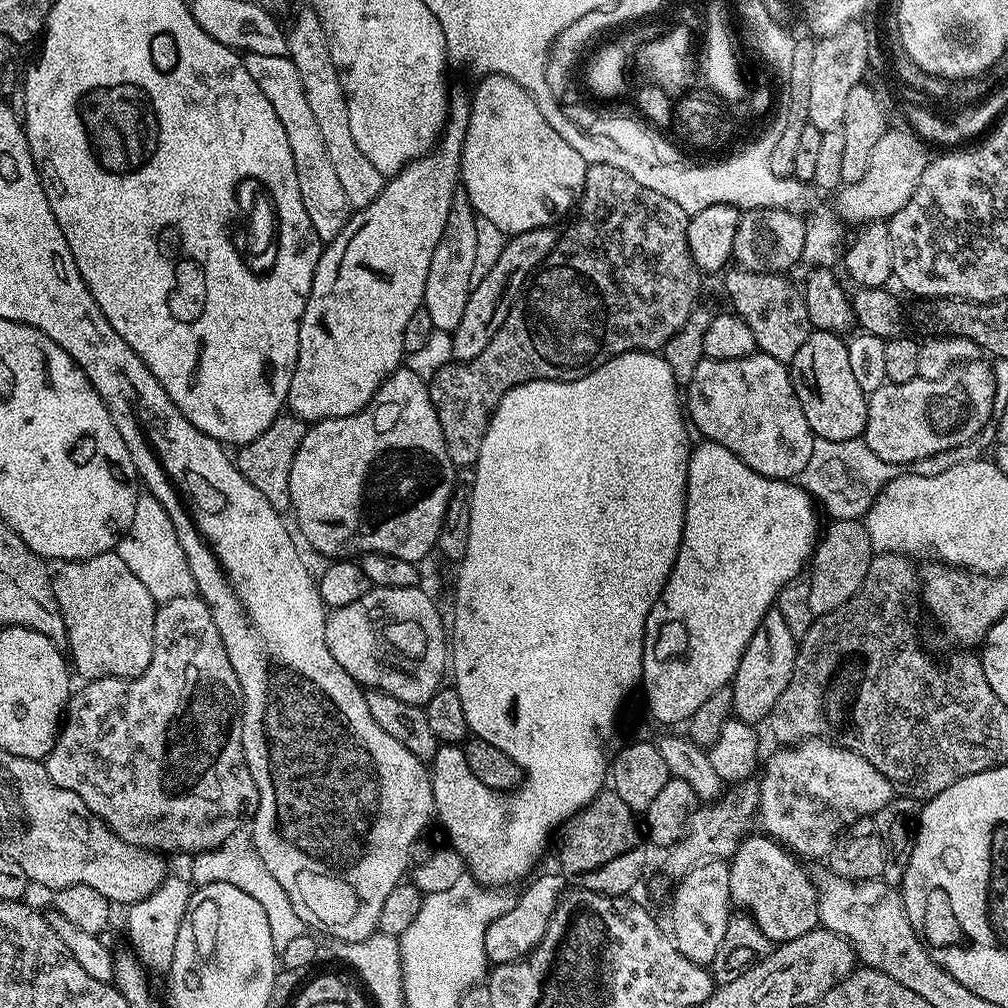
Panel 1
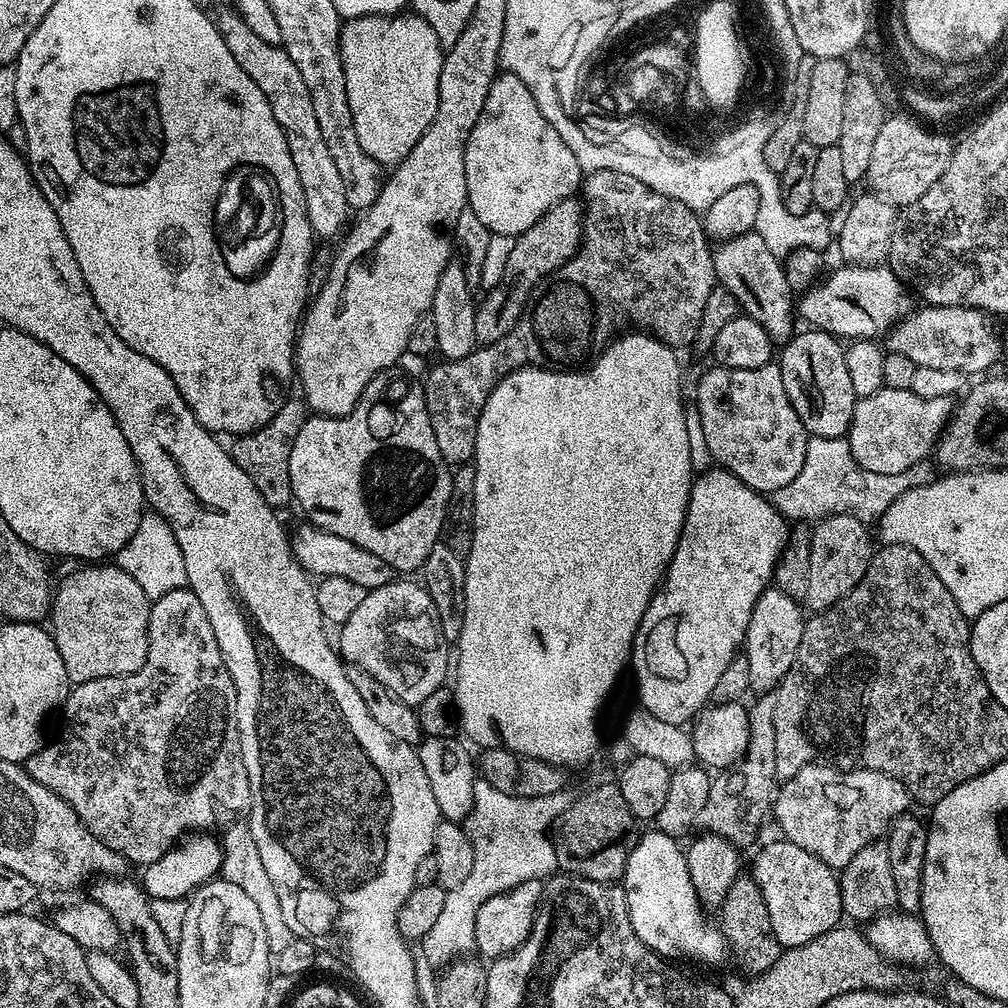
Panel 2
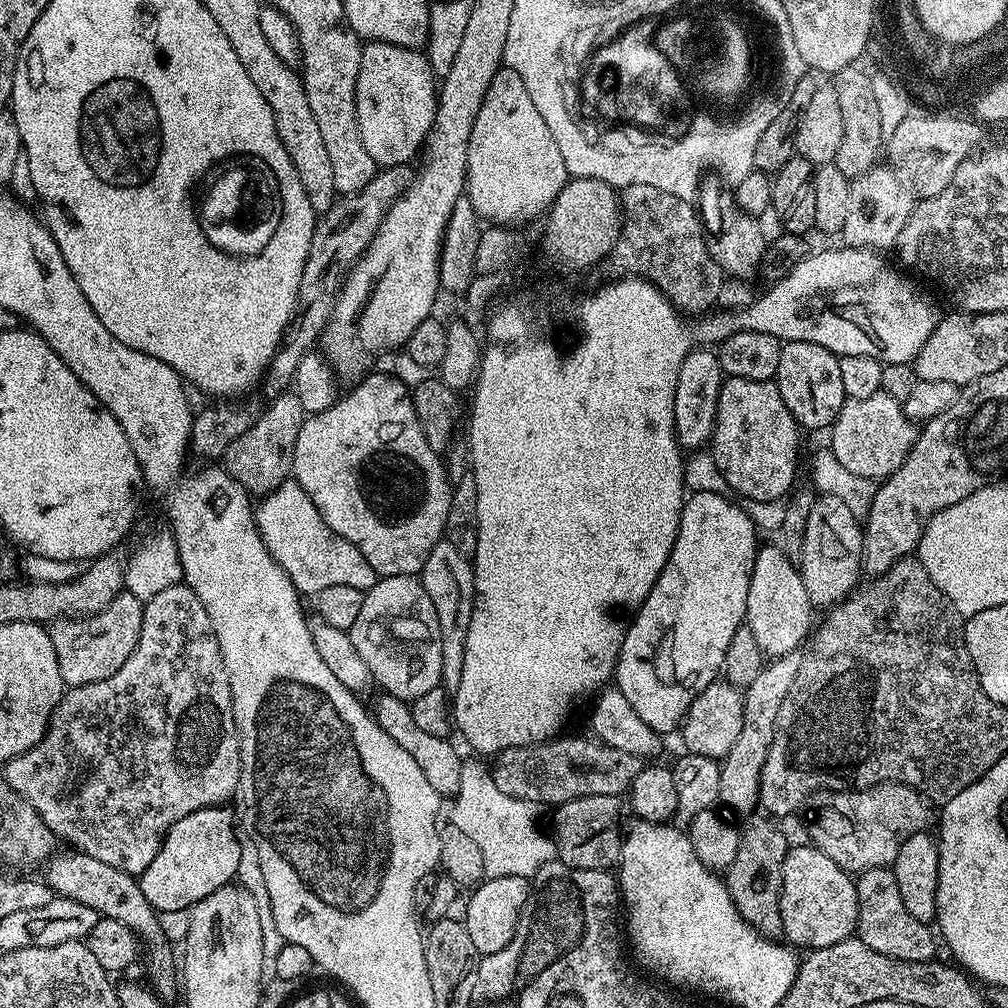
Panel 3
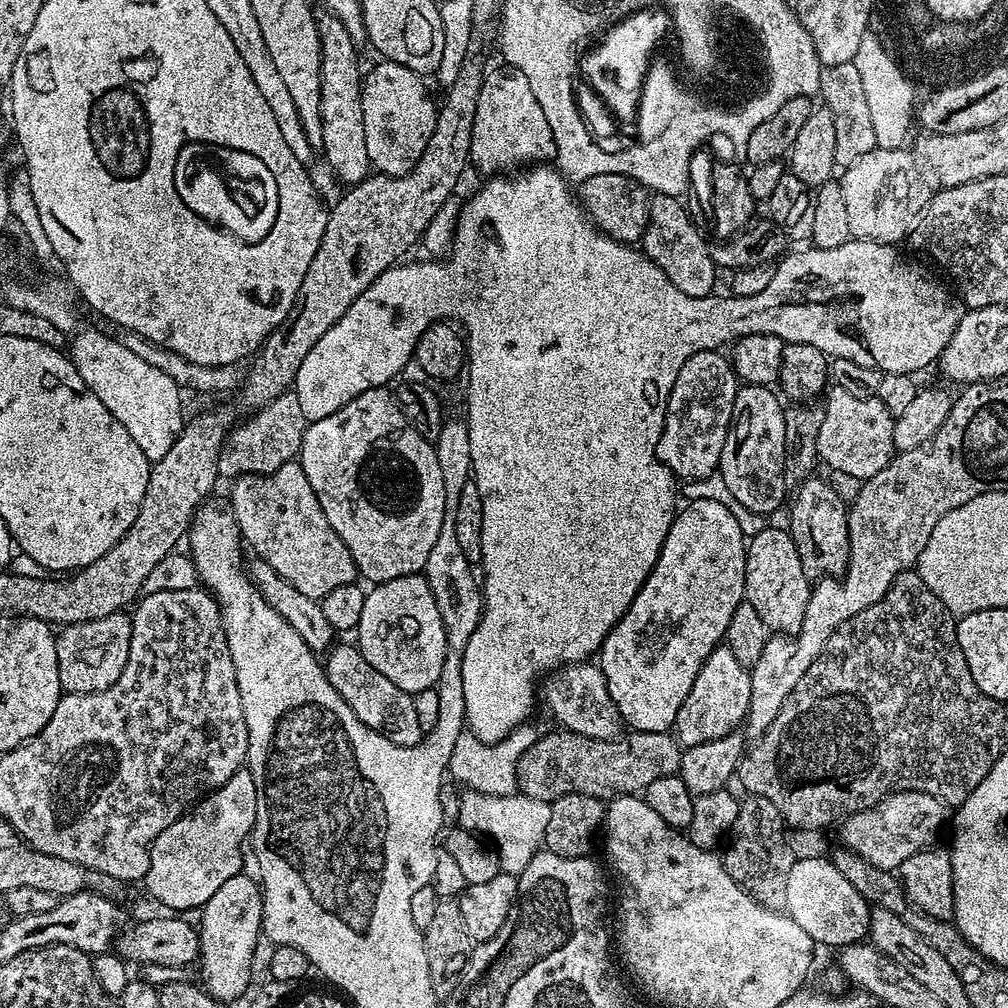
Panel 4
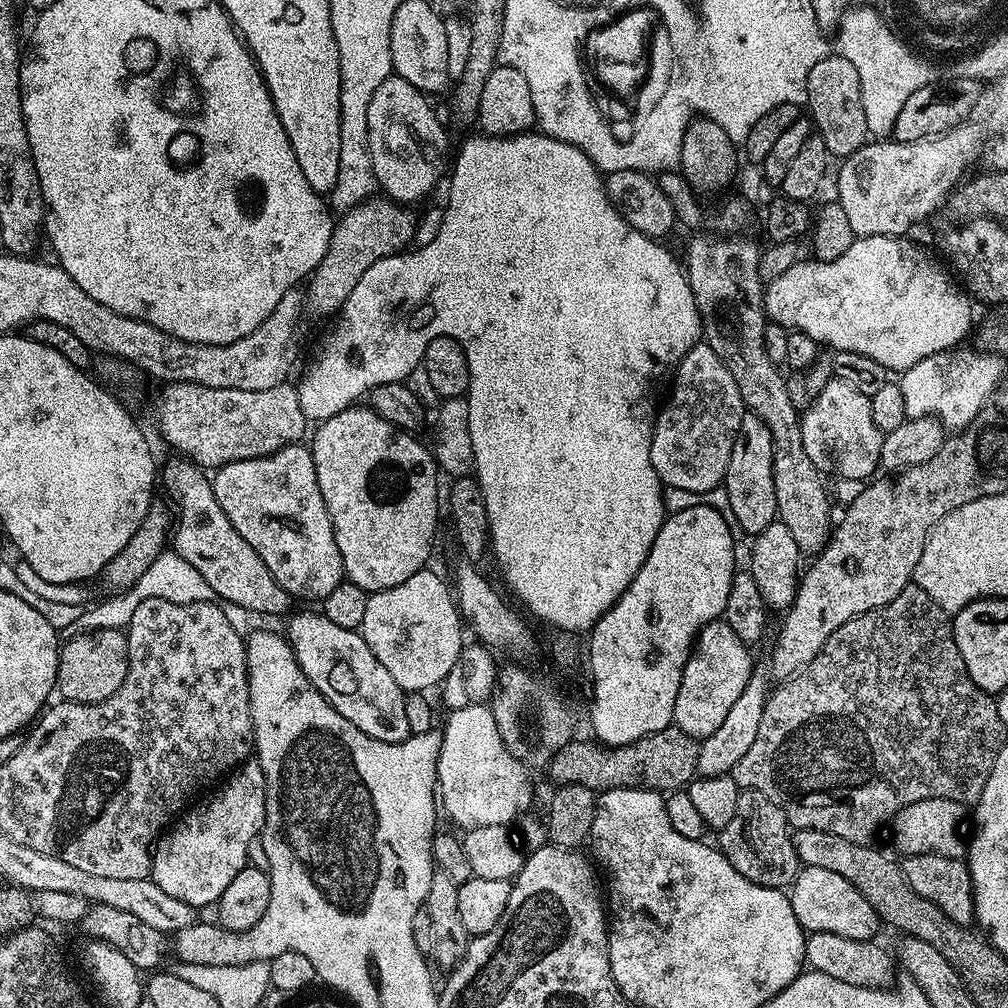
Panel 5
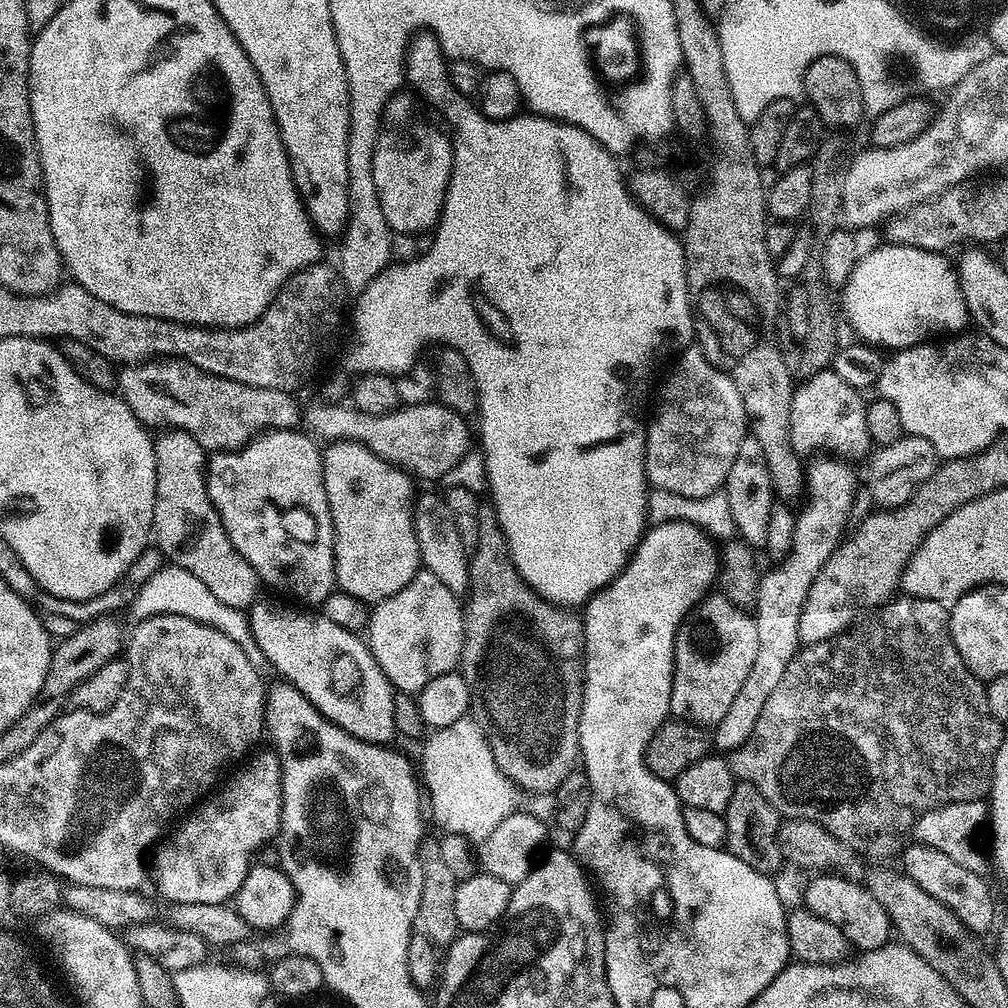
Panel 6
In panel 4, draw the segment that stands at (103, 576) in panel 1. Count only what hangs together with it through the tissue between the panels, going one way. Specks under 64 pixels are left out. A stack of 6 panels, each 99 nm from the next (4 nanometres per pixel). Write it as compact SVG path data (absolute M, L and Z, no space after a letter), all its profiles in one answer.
M124 610L110 614L106 618L63 625L56 638L61 689L65 693L90 694L114 686L122 670L126 670L126 658L130 658L131 637L132 618Z

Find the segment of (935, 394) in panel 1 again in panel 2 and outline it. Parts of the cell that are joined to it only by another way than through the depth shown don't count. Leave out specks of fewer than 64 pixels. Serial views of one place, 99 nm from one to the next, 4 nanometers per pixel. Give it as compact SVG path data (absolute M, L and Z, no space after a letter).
M880 388L874 394L861 396L856 401L852 425L848 428L846 439L849 442L853 458L862 469L877 474L900 474L919 460L929 459L939 439L944 435L944 428L952 419L954 400L951 396L942 398L922 398L914 394L911 388Z

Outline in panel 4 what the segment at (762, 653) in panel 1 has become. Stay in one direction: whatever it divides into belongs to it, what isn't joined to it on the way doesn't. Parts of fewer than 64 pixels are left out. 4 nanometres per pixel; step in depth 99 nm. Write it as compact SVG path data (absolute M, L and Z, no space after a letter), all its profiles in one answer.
M767 526L761 533L754 534L746 544L746 570L744 571L744 595L746 603L758 610L762 622L776 634L795 634L802 626L802 618L806 614L806 602L812 593L812 584L802 566L802 558L798 558L798 546L794 546L794 538L787 527Z

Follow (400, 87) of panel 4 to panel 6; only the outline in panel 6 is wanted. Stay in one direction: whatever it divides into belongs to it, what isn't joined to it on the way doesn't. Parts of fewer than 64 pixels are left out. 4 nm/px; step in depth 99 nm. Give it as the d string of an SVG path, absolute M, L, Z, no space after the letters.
M401 90L390 98L390 102L386 102L384 112L380 115L380 133L378 134L378 142L374 146L374 186L378 190L378 202L382 206L382 214L386 218L386 222L392 228L393 233L412 232L411 234L431 233L436 225L440 222L440 215L444 209L444 199L446 198L446 190L450 182L450 174L452 173L452 142L447 135L444 136L432 124L427 124L420 117L420 112L416 109L418 100L415 95L409 94L407 91Z

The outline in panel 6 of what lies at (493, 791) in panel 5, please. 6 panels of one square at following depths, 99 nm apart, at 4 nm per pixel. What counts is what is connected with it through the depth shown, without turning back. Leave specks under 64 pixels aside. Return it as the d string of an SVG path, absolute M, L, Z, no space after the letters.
M465 716L431 734L425 739L420 778L430 794L432 816L441 831L462 834L479 844L490 836L498 822L519 809L519 788L494 762L488 739L475 717Z

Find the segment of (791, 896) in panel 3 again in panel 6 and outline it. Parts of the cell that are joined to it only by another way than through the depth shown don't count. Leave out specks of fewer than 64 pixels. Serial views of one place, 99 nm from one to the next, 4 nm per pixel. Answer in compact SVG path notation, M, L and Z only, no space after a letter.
M816 874L811 879L804 892L803 907L818 914L818 918L826 918L826 922L838 926L838 930L842 930L853 949L860 948L861 953L866 953L876 951L889 943L894 932L892 922L878 898L874 898L874 894L869 892L867 887L861 883L858 885L844 882L845 879L840 876Z

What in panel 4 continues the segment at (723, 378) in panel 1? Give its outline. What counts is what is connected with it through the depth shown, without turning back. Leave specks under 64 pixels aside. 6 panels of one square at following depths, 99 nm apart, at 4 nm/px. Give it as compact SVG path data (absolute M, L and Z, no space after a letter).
M744 384L737 387L732 411L732 425L726 434L726 446L722 446L722 458L718 475L726 482L730 494L738 498L748 511L767 517L770 512L776 512L784 500L786 487L784 485L784 460L786 454L786 418L784 417L785 405L780 404L781 397L766 384Z

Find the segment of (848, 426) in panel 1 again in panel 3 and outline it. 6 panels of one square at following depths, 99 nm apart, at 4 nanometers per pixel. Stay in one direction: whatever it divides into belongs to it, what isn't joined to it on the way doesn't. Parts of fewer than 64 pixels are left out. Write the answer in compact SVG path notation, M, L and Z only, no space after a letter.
M790 340L781 343L774 383L782 394L782 402L786 402L797 425L804 430L831 429L846 399L842 386L840 357L835 352L826 350L826 346L818 346L814 342Z

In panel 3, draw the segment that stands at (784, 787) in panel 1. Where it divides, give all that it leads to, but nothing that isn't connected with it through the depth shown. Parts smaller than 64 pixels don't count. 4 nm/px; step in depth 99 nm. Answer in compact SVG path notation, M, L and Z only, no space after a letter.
M878 784L851 794L836 794L831 799L832 804L822 805L812 824L811 843L849 874L891 866L898 858L902 842L929 827L925 797L906 784Z

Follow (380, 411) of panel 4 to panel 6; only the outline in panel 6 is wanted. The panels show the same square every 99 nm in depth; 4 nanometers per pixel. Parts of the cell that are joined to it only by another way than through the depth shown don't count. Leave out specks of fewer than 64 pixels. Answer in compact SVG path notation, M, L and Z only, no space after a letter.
M334 440L323 449L324 489L330 506L336 588L369 606L398 594L421 571L414 530L414 480L356 440Z

